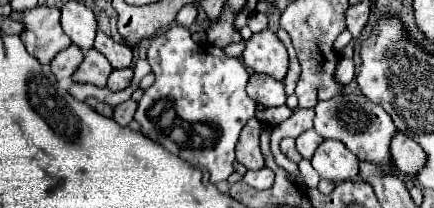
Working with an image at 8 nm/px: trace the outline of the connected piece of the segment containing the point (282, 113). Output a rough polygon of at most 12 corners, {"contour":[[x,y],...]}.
{"contour":[[286,105],[269,107],[256,113],[260,122],[281,123],[293,110]]}

